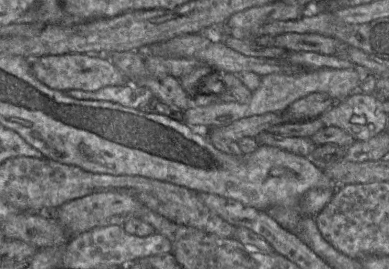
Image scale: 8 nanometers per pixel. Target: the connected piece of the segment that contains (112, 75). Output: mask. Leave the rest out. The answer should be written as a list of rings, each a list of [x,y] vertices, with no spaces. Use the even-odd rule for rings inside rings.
[[[70,53],[48,55],[31,59],[31,70],[34,76],[49,88],[67,91],[80,89],[95,91],[107,86],[118,86],[127,83],[127,77],[104,55]]]

